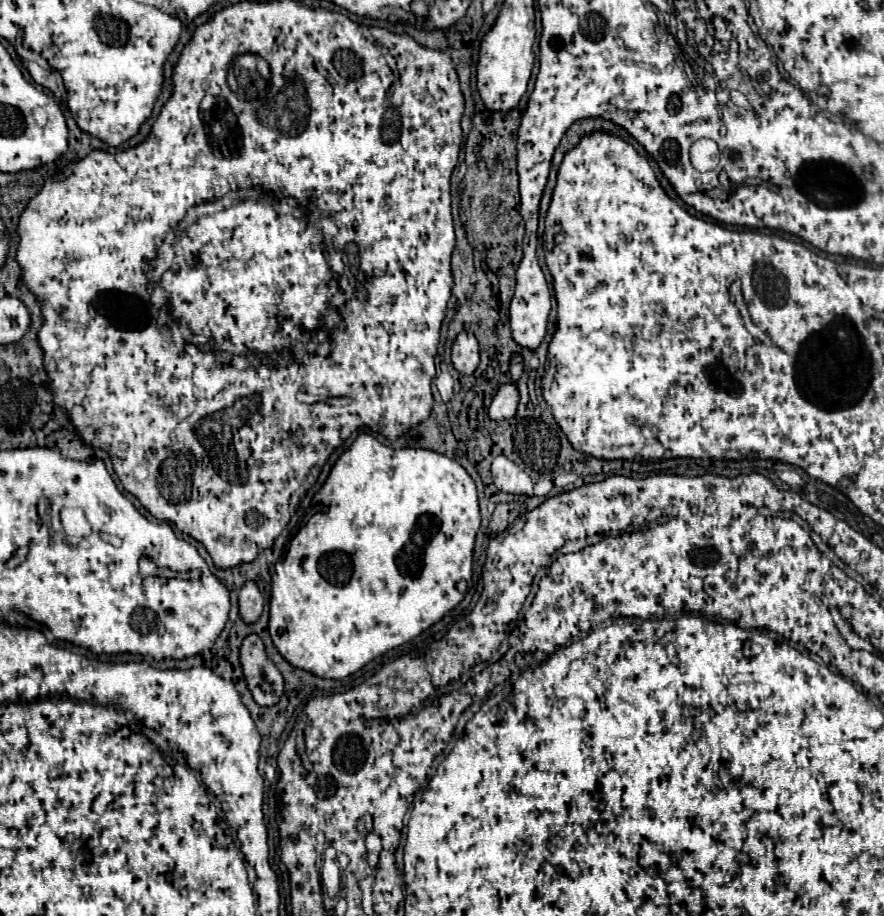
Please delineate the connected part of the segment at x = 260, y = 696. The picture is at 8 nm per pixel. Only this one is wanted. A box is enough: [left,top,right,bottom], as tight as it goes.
[240,633,284,707]

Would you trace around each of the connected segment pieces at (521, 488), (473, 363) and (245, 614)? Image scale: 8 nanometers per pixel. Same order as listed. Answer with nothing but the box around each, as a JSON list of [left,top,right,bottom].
[[491,455,532,495],[452,331,478,375],[238,581,264,623]]

